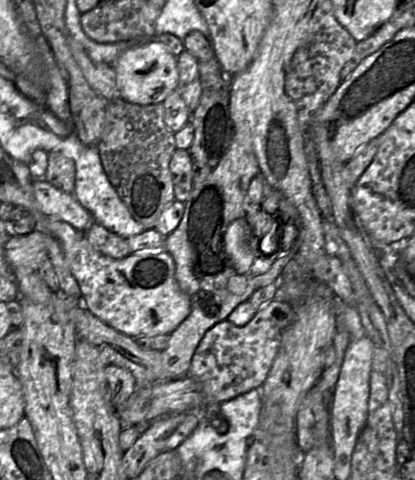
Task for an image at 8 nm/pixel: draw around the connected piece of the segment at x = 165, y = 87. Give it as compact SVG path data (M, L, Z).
M151 39L144 45L124 51L113 63L113 68L120 97L133 104L162 103L178 87L177 57L164 43L156 39Z

